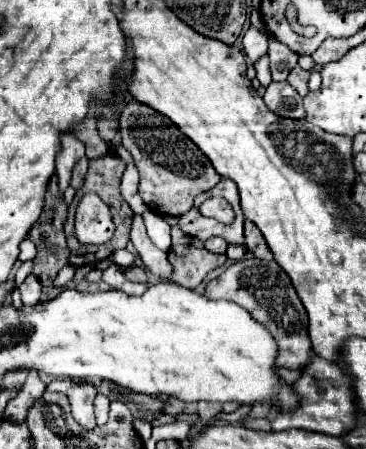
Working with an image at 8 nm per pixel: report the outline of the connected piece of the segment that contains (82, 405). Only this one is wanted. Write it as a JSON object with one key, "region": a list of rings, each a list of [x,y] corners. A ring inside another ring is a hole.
{"region":[[[55,379],[47,385],[52,392],[65,393],[71,403],[73,419],[83,425],[85,429],[95,427],[95,413],[93,413],[93,401],[97,397],[97,389],[91,383],[85,385],[73,385],[69,379]]]}

